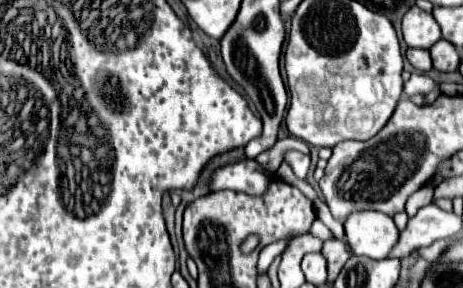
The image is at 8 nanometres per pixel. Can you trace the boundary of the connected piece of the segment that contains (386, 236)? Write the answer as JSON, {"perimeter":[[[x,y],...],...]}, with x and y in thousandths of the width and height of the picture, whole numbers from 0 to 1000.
{"perimeter":[[[767,736],[749,757],[741,785],[762,882],[793,889],[806,903],[836,896],[862,826],[862,799],[849,757],[827,736]]]}

